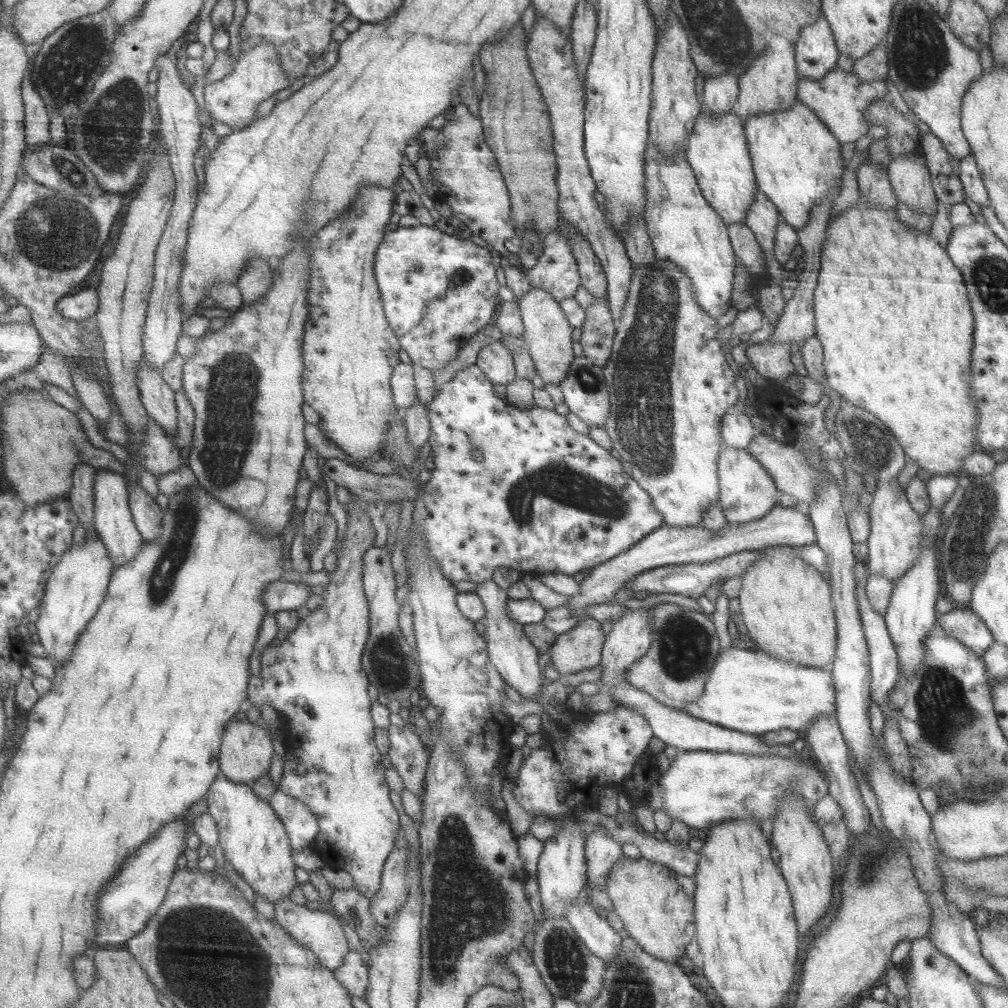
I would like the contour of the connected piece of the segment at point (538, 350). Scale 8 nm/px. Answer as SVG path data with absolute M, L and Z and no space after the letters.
M533 289L524 299L515 298L515 301L522 306L522 314L527 329L525 338L528 342L530 353L536 360L539 375L545 384L561 385L570 371L573 370L576 361L574 352L574 327L570 318L558 299L546 289Z

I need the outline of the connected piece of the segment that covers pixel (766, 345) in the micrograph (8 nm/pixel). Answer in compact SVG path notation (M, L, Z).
M765 341L763 344L747 347L746 356L764 378L783 382L796 373L790 357L791 345L792 343Z

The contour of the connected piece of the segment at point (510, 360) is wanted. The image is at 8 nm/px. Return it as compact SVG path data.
M496 340L484 345L477 363L494 384L509 385L519 379L517 365L511 348L504 341Z

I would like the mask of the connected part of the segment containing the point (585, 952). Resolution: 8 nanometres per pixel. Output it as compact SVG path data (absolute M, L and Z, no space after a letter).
M569 919L545 920L536 935L534 958L557 998L571 998L580 1004L590 1005L599 997L607 964L590 952L590 947Z

